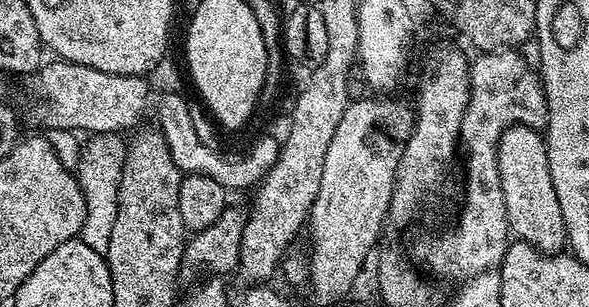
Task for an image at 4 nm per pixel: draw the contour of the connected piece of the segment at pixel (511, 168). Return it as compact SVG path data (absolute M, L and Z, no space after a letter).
M508 127L497 146L497 160L510 232L540 251L560 252L566 246L567 236L563 209L559 209L559 197L555 197L555 185L551 181L544 134L536 127Z

